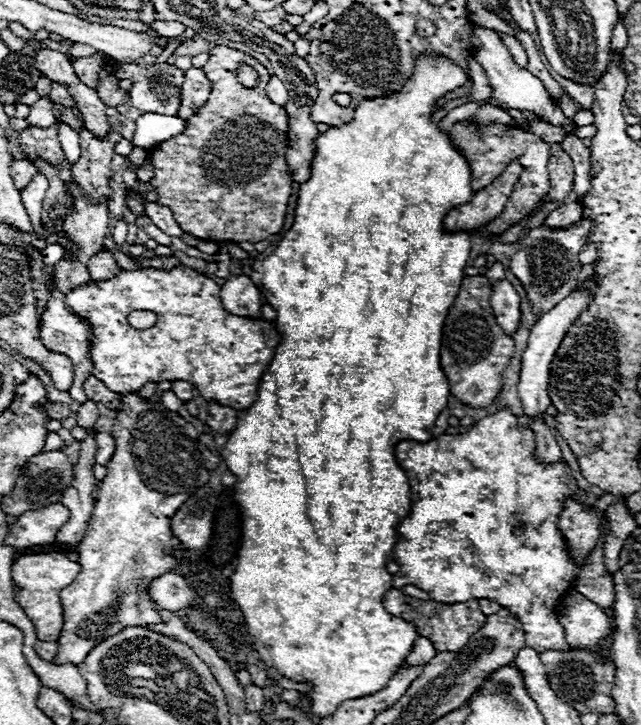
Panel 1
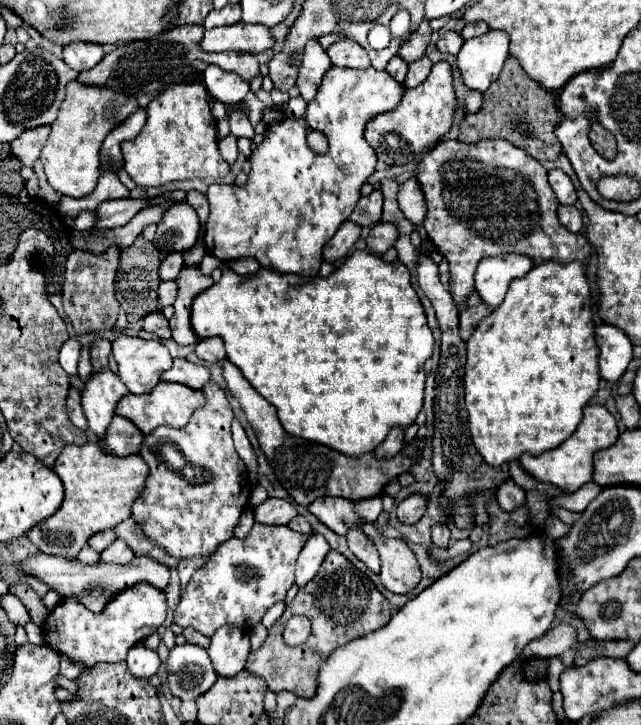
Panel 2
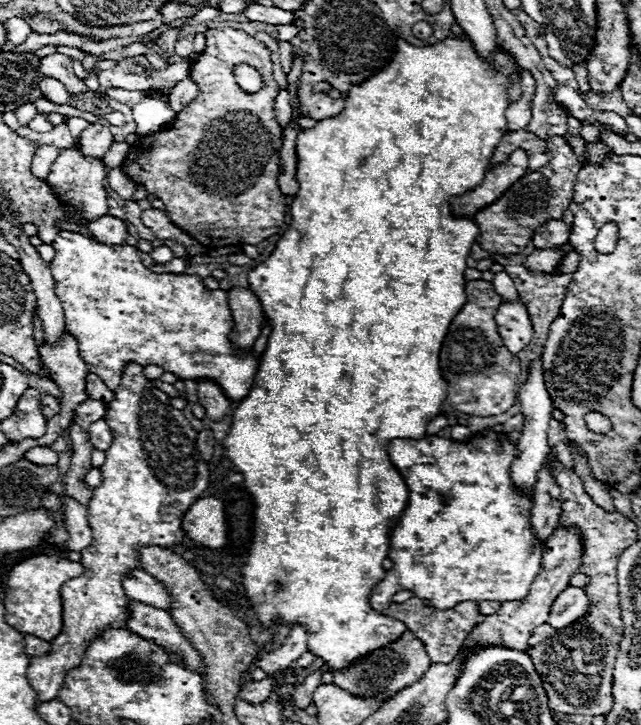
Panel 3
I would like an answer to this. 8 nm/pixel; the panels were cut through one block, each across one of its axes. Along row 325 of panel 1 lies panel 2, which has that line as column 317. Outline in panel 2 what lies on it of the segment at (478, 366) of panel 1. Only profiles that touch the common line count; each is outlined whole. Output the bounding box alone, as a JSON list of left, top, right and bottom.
[222,360,416,506]

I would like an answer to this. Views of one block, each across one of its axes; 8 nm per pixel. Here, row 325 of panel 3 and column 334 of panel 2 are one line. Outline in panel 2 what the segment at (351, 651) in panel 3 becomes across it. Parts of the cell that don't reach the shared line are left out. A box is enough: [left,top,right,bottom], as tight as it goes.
[192,250,434,456]

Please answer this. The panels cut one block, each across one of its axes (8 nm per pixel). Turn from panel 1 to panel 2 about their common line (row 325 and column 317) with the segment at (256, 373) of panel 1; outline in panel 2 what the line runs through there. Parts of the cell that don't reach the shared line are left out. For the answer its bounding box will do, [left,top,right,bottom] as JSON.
[204,66,404,278]

